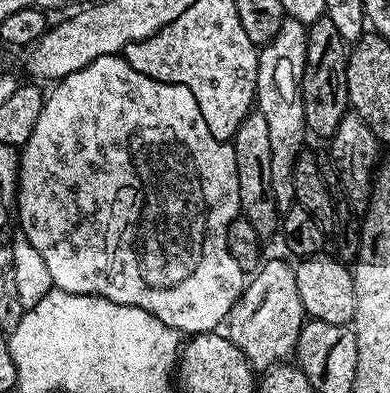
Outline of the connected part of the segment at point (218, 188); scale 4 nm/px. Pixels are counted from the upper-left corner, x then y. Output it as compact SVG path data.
M109 54L108 56L100 56L96 60L92 60L92 64L88 64L84 68L80 68L80 72L72 72L66 78L61 79L57 83L58 86L51 94L45 95L42 103L42 111L40 112L40 120L36 120L36 128L32 128L32 136L28 136L25 146L21 147L20 157L18 158L18 180L16 183L16 199L18 198L18 222L22 225L21 237L25 241L32 244L32 248L36 248L36 252L40 252L41 259L48 266L48 276L51 283L57 289L68 292L69 294L96 294L100 298L107 298L116 304L124 304L125 306L138 306L141 310L146 310L152 316L158 318L173 330L178 331L182 336L193 336L195 334L209 334L217 331L229 319L230 309L238 303L238 297L242 295L244 289L244 275L239 265L233 260L232 255L228 252L228 230L234 218L239 217L242 205L240 204L240 176L236 176L236 152L230 142L221 142L216 140L216 136L212 136L212 132L208 128L208 124L204 120L204 116L200 116L197 104L194 103L194 97L186 93L186 89L177 86L171 82L157 82L154 78L144 76L144 72L136 72L136 68L132 68L132 64L128 64L125 58Z

